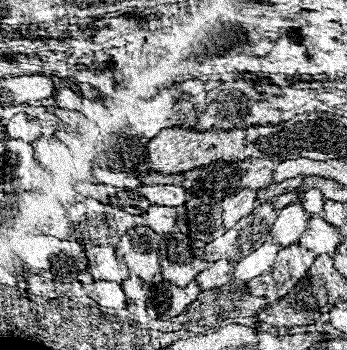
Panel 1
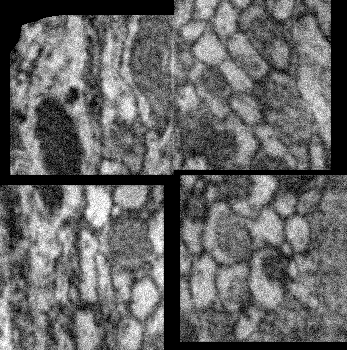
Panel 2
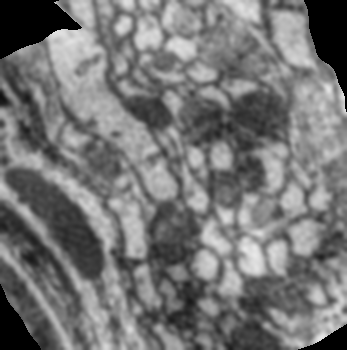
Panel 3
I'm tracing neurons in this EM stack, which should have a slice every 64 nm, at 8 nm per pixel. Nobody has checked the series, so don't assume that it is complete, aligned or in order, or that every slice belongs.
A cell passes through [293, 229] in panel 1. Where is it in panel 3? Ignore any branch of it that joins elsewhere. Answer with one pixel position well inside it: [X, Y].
[149, 36]

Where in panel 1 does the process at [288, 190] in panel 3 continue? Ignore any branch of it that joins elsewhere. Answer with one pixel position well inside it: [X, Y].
[101, 262]

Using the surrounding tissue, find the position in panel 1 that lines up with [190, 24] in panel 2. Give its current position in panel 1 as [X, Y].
[323, 195]

